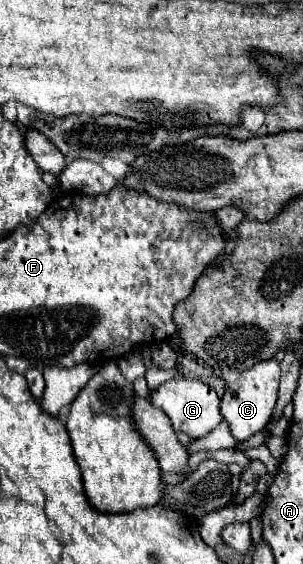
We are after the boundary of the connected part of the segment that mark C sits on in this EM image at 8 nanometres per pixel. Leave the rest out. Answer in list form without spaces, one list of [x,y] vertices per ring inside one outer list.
[[[264,360],[258,362],[256,366],[252,366],[250,370],[242,372],[240,378],[232,384],[228,384],[224,396],[222,396],[222,404],[220,404],[220,412],[230,428],[230,434],[234,436],[234,440],[244,442],[250,436],[262,432],[266,428],[266,424],[272,418],[272,408],[276,406],[276,396],[278,396],[278,378],[280,378],[280,366],[278,360]]]

